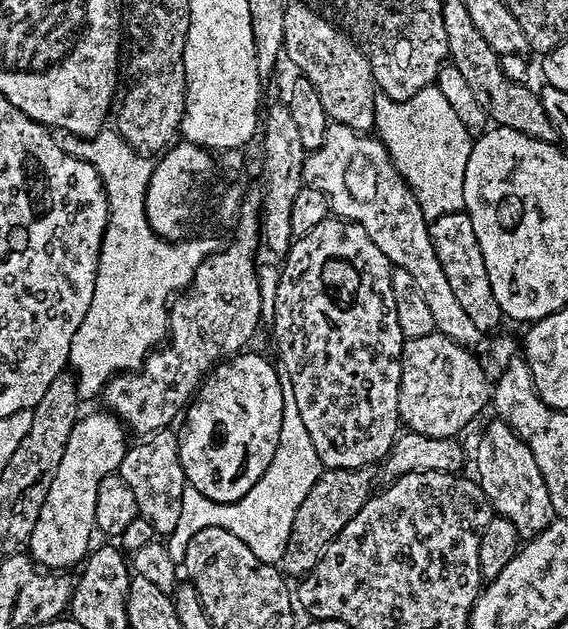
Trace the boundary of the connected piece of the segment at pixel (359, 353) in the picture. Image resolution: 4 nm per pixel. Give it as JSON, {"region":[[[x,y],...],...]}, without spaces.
{"region":[[[327,219],[307,235],[296,238],[283,258],[285,266],[273,293],[273,341],[277,344],[280,368],[291,379],[291,391],[295,391],[295,404],[299,406],[299,416],[307,426],[307,435],[315,443],[315,455],[319,455],[325,469],[368,469],[384,462],[389,456],[393,441],[399,432],[399,379],[401,378],[401,352],[406,343],[403,331],[399,331],[399,315],[395,315],[395,295],[391,291],[391,275],[394,266],[389,264],[387,255],[371,243],[371,235],[363,231],[353,221]]]}

